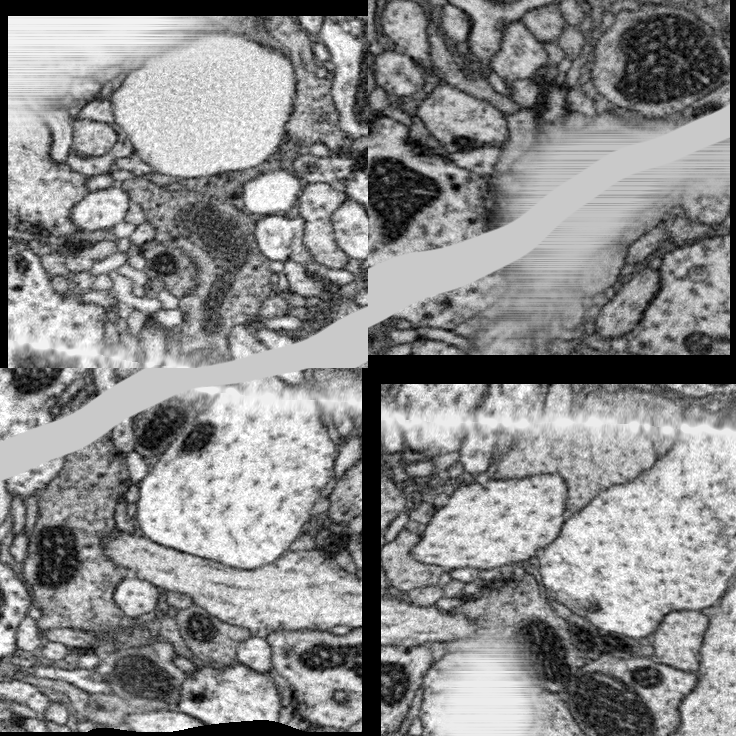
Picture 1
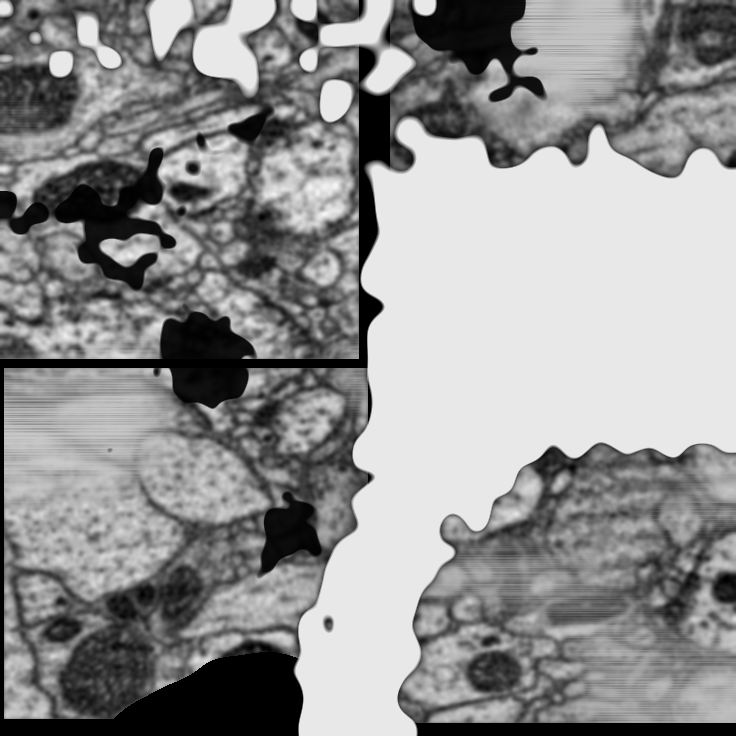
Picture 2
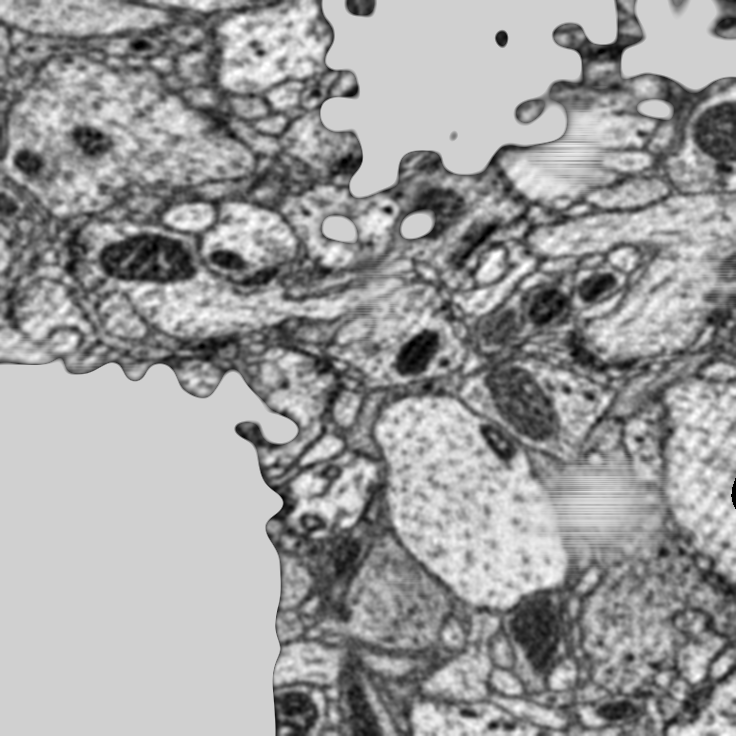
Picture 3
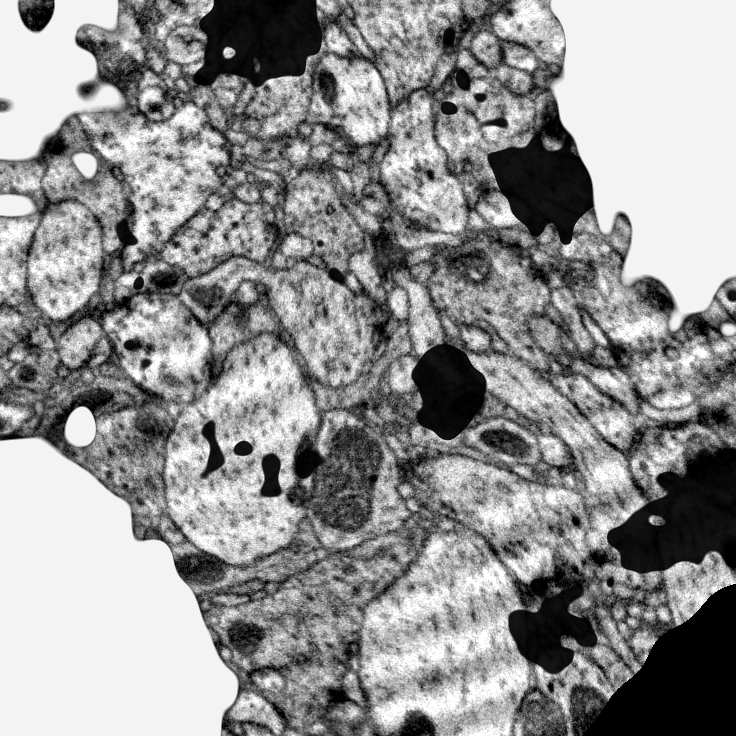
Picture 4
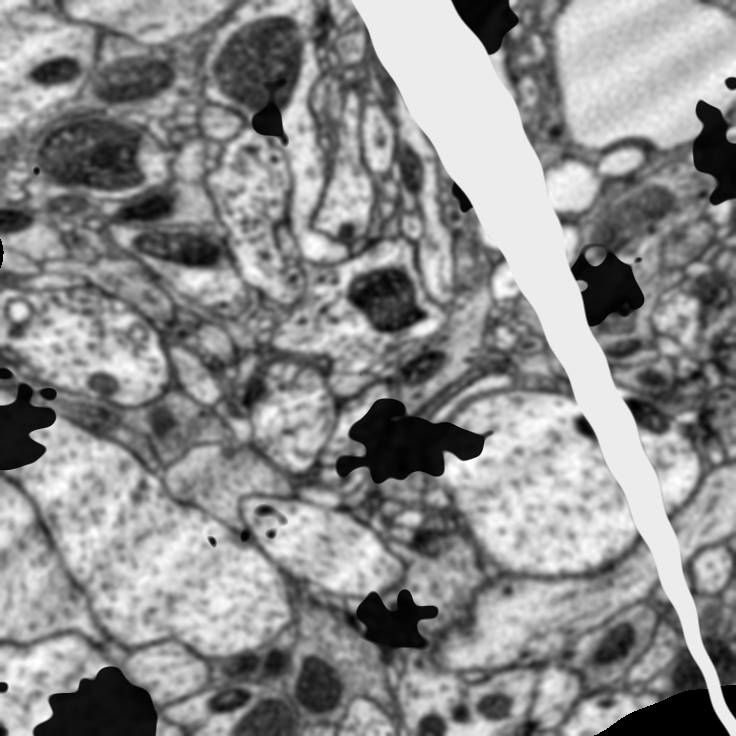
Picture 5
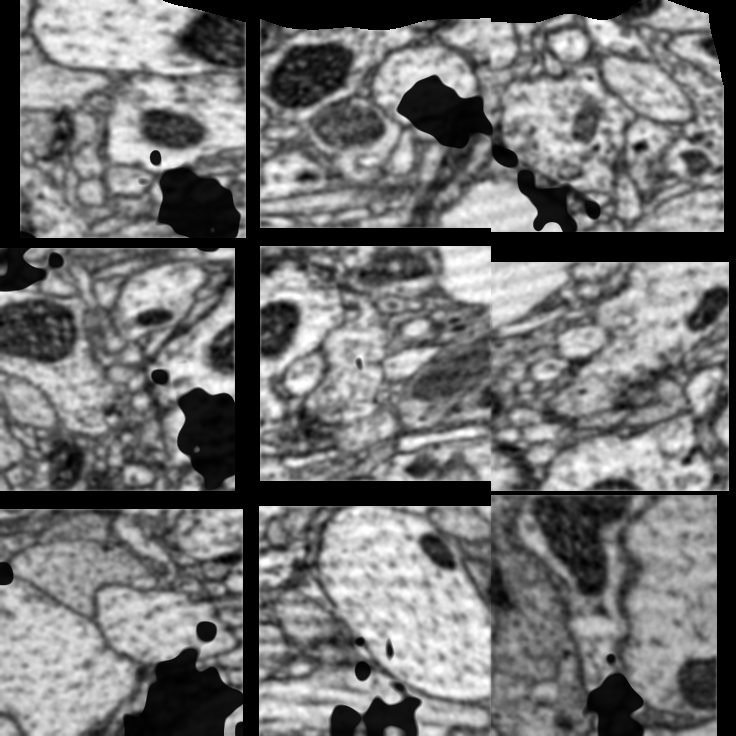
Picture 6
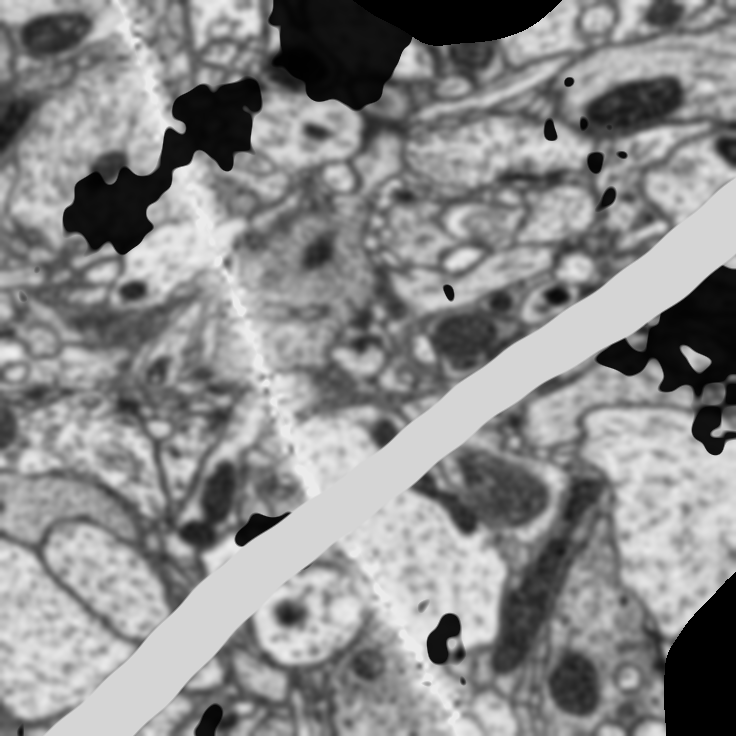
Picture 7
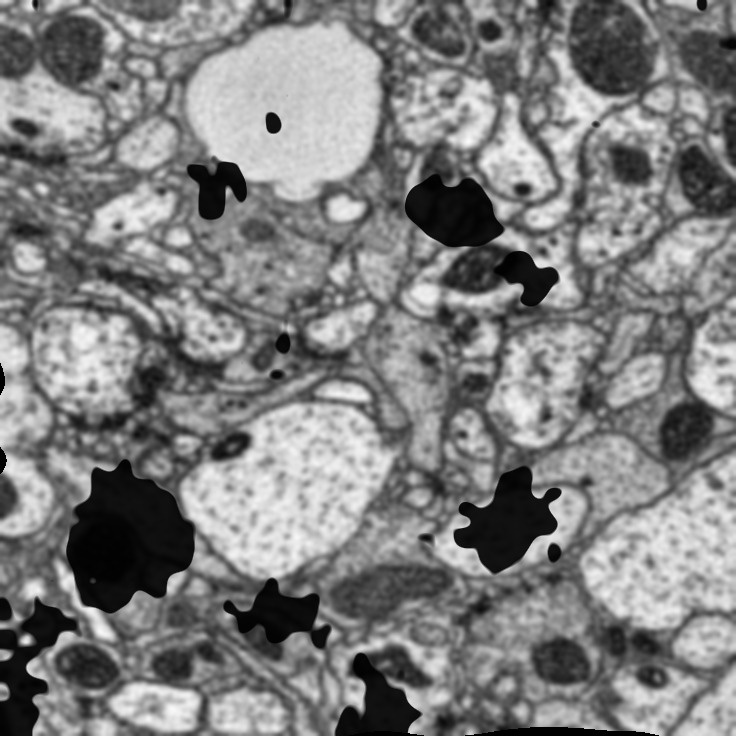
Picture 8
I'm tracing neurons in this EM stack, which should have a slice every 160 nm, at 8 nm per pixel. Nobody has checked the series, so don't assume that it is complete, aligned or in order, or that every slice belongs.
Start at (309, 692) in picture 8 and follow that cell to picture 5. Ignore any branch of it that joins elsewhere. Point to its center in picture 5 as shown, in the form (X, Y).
(559, 691)

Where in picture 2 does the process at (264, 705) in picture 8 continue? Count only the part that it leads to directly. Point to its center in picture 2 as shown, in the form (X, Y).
(477, 662)

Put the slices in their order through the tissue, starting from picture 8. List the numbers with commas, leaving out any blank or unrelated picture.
8, 5, 1, 6, 2, 3, 4, 7

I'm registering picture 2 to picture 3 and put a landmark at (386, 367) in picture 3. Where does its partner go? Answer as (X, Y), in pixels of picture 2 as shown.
(338, 313)

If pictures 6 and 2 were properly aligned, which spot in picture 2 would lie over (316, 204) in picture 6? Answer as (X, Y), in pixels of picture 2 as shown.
(326, 71)

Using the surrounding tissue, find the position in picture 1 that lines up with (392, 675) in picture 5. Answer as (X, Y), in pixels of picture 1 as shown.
(433, 636)

